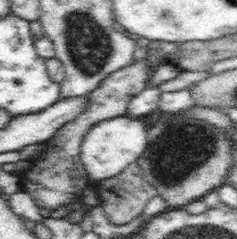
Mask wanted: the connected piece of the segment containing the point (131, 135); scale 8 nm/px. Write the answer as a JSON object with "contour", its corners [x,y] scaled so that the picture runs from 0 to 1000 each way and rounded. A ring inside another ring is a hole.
{"contour":[[[506,485],[418,506],[354,565],[342,598],[338,665],[376,766],[422,766],[515,724],[549,682],[574,678],[612,640],[624,607],[624,531],[574,490]]]}

